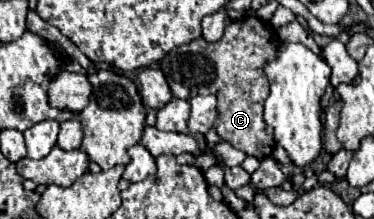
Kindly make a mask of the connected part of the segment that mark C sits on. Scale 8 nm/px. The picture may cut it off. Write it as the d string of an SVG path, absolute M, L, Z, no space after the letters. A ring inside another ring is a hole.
M260 18L234 20L218 42L196 38L168 52L160 60L160 70L176 98L190 98L190 94L214 94L218 98L220 120L216 132L234 148L258 160L274 150L274 132L262 118L264 100L268 98L268 78L264 76L264 62L272 60L278 48L276 32Z

